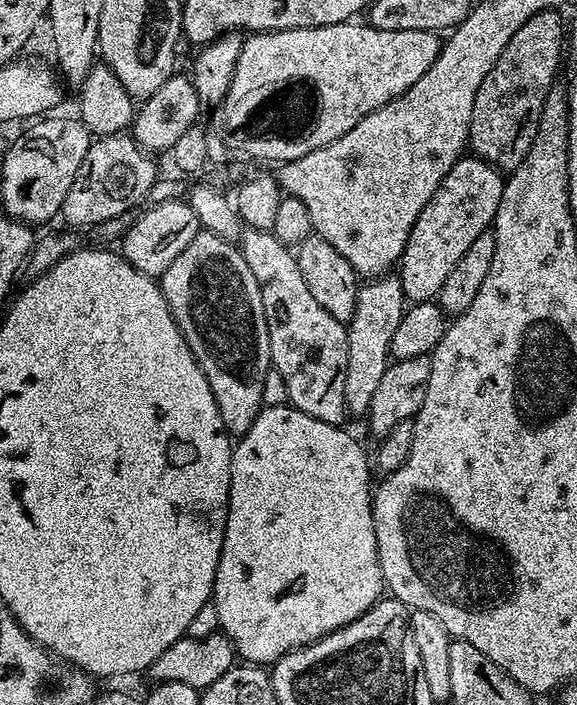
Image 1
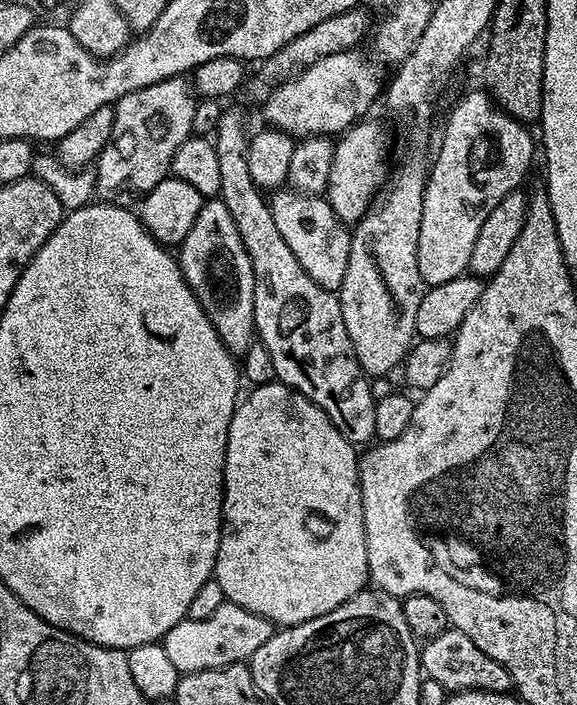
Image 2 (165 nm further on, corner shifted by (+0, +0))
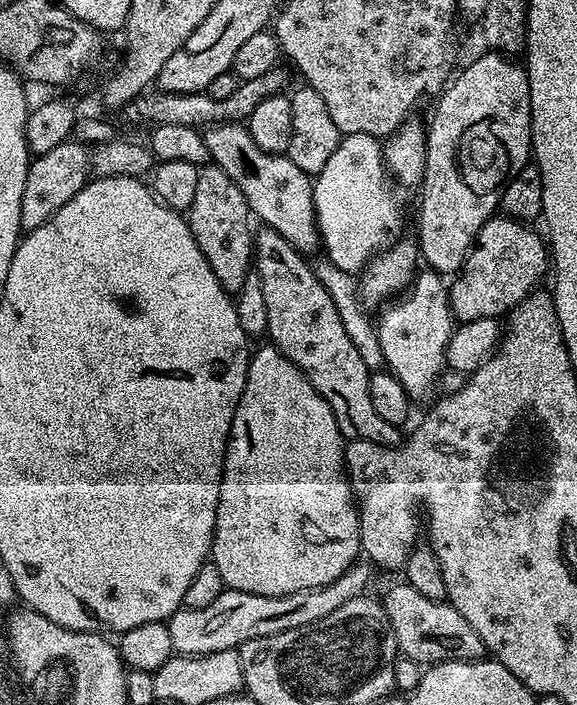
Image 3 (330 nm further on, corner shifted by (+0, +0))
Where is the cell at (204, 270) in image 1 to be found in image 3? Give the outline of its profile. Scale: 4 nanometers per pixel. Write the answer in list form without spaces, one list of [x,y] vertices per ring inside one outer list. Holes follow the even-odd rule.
[[[215,166],[200,168],[194,202],[186,210],[186,219],[220,285],[230,294],[239,292],[254,264],[254,228],[248,225],[250,213],[246,198],[226,170]]]

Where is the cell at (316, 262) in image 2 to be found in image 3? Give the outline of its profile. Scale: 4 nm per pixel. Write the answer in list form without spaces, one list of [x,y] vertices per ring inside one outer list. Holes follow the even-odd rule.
[[[240,122],[214,124],[203,129],[204,141],[211,163],[226,170],[230,178],[242,190],[248,203],[249,213],[260,219],[261,225],[278,230],[290,246],[302,254],[309,254],[321,247],[316,230],[316,212],[312,208],[313,177],[298,170],[287,154],[267,152],[250,138],[247,127]]]

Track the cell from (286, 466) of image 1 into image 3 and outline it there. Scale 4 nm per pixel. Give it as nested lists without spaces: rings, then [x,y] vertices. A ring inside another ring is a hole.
[[[264,342],[260,349],[251,353],[248,362],[248,377],[246,386],[242,390],[242,398],[234,410],[232,429],[228,435],[228,449],[224,455],[224,473],[220,483],[220,497],[218,498],[218,510],[216,511],[216,529],[212,535],[212,555],[210,562],[218,566],[224,579],[225,589],[233,588],[246,594],[258,594],[259,596],[285,596],[294,594],[298,590],[310,590],[311,588],[324,588],[330,582],[342,578],[346,570],[352,564],[357,563],[361,555],[360,550],[360,514],[356,506],[356,498],[352,495],[352,486],[348,482],[348,473],[344,466],[344,450],[346,437],[340,433],[338,422],[334,418],[334,410],[314,390],[314,386],[290,362],[290,358],[283,356],[277,350],[275,344]]]

